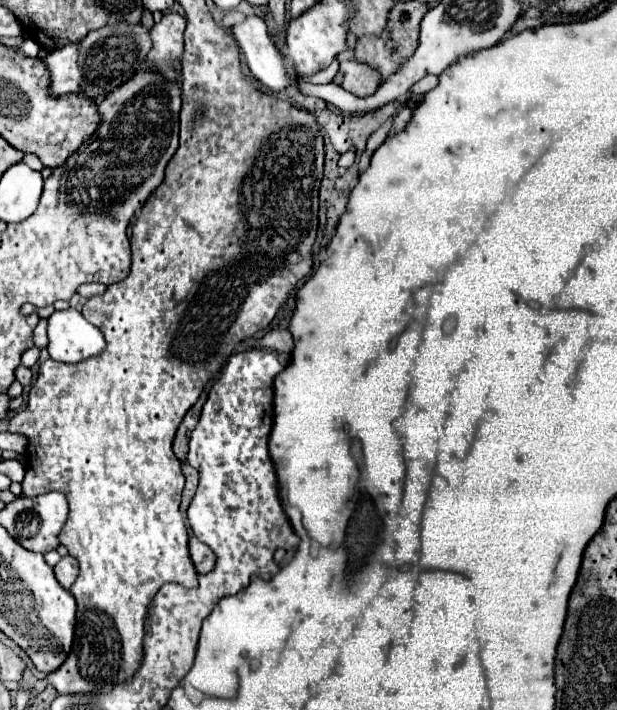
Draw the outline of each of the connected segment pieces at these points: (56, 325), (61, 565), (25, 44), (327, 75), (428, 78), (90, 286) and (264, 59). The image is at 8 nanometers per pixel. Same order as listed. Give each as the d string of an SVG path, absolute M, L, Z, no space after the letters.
M76 309L54 311L48 319L48 353L54 361L80 363L104 351L102 331Z
M66 555L66 557L62 557L62 559L56 563L54 573L56 573L58 583L60 583L64 589L70 589L72 583L76 581L76 577L78 577L78 561L76 561L72 555Z
M24 39L22 41L22 45L20 47L16 47L16 51L20 51L20 53L24 53L26 57L38 57L38 49L40 49L40 45L34 41L34 39Z
M332 61L330 63L330 67L326 67L324 71L320 71L318 75L312 75L312 77L308 77L306 81L310 81L310 83L330 83L332 79L334 79L334 75L338 73L338 61Z
M432 74L426 75L420 81L415 83L410 92L414 95L426 94L428 91L432 90L438 84L438 77Z
M86 283L86 285L80 285L78 287L78 293L82 295L82 297L86 297L86 299L90 299L90 297L94 297L94 295L100 295L100 293L104 293L106 291L106 285L102 285L102 283Z
M248 15L244 23L232 27L232 33L246 57L246 65L252 77L274 93L282 91L290 79L280 51L268 37L266 23L258 15Z

